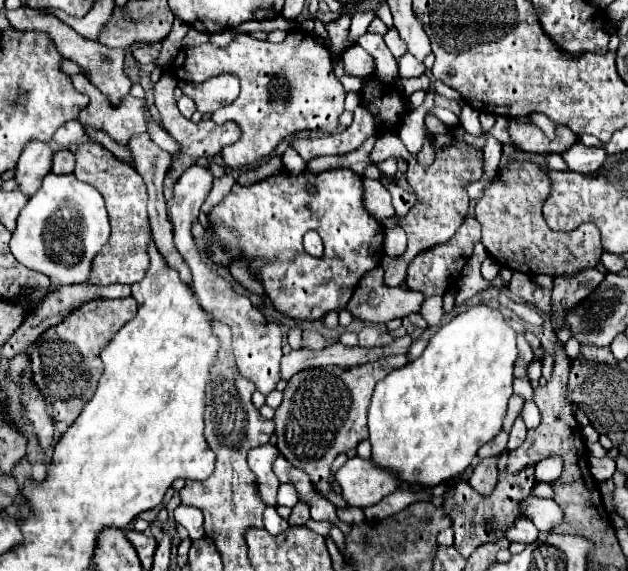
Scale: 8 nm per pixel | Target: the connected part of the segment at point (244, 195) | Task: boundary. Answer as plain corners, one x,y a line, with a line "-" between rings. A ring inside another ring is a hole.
348,168
320,174
302,172
298,176
284,170
252,186
234,184
232,192
208,212
208,226
214,232
208,240
208,258
220,268
230,268
234,260
246,260
250,274
262,282
274,310
298,322
322,320
328,312
344,308
360,278
380,266
384,258
384,226
364,208
362,176
-
310,182
316,184
316,194
306,192
306,184
-
308,230
316,230
324,242
324,254
320,258
310,256
302,246
302,236

